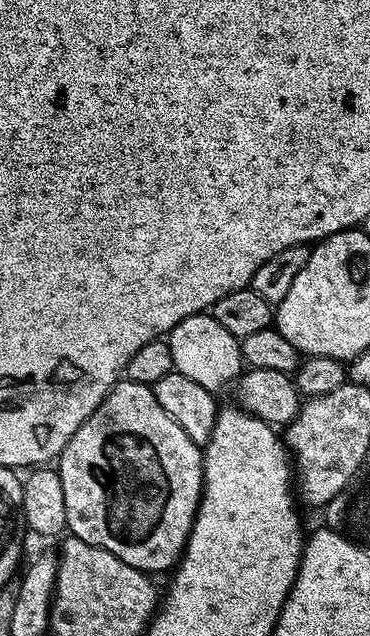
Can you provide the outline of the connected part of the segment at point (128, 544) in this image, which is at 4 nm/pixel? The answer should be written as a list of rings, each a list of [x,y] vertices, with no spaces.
[[[125,379],[118,382],[96,411],[68,439],[56,461],[60,483],[64,483],[64,508],[68,510],[67,530],[101,549],[112,551],[142,573],[155,575],[173,570],[182,560],[194,516],[202,502],[203,450],[180,428],[180,423],[156,403],[149,385]]]

